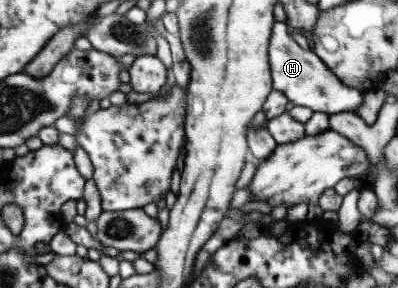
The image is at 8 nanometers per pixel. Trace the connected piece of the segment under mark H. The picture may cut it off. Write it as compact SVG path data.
M275 22L269 39L269 64L273 89L281 91L296 106L309 107L314 112L352 112L362 103L364 92L344 85L328 66L305 45L302 36L307 37L301 27L291 30L286 22Z

